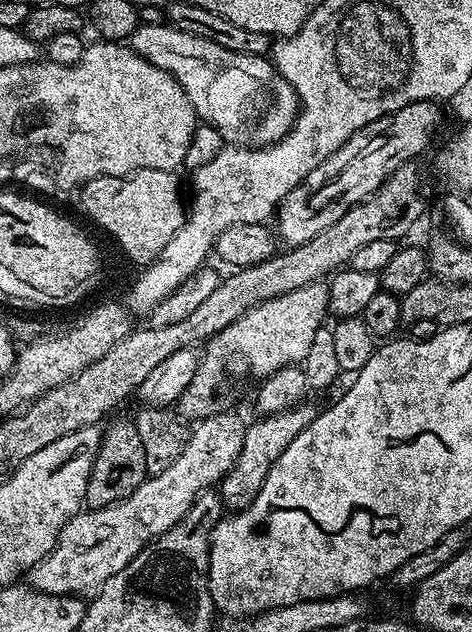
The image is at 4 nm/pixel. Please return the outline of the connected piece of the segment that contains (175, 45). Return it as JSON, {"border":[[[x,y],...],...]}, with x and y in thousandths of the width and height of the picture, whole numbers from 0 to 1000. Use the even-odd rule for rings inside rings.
{"border":[[[356,36],[292,38],[278,57],[278,76],[297,90],[311,92],[322,103],[354,112],[375,127],[419,187],[430,188],[432,196],[449,198],[460,204],[479,231],[508,229],[515,236],[544,236],[555,229],[597,223],[621,203],[633,177],[633,155],[617,131],[608,131],[608,125],[578,104],[568,89],[481,81],[481,74],[464,74],[464,68],[447,68],[447,62],[422,62],[413,55],[396,55],[396,49],[379,49]]]}

